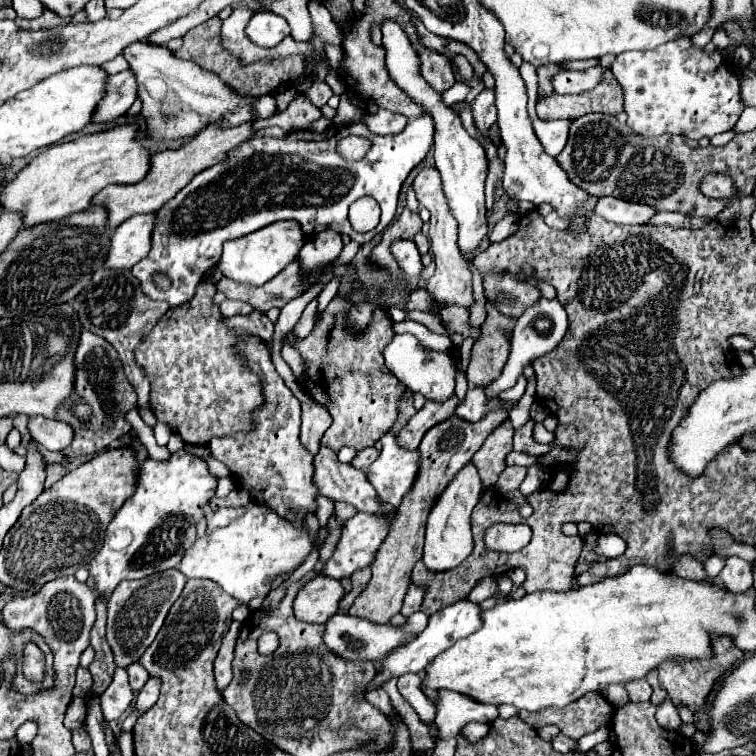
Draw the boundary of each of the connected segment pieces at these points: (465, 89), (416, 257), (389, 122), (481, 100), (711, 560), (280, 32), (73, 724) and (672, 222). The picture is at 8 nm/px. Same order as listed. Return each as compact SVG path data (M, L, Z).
M457 81L451 88L441 94L442 101L447 106L452 106L457 102L465 100L470 91L468 83Z
M399 240L393 246L393 254L397 258L399 268L409 276L419 276L423 272L421 254L415 250L415 244L411 240Z
M377 110L375 114L369 114L365 118L365 124L371 132L375 134L381 134L381 136L393 136L397 132L403 132L403 128L407 126L407 116L401 116L401 114L395 114L395 112L389 112L389 110Z
M485 88L475 100L473 100L473 118L475 126L487 136L489 126L497 120L497 108L495 108L495 88Z
M707 556L707 560L703 562L703 568L705 568L707 576L717 578L721 568L723 568L723 558L719 558L719 556Z
M257 10L247 28L245 34L251 42L263 46L263 48L273 48L277 46L285 36L289 36L289 24L285 22L285 18L267 12L267 10Z
M73 698L67 712L65 712L65 724L69 730L77 730L83 726L83 720L87 716L87 708L85 708L85 700L83 698Z
M657 212L650 220L650 225L673 226L673 228L703 228L711 220L709 218L687 218L679 212Z

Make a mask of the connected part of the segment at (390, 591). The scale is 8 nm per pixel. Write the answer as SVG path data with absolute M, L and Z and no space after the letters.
M503 410L489 412L479 422L467 422L459 416L451 416L439 424L435 424L421 440L419 452L423 456L423 468L419 468L419 480L415 480L415 488L403 498L403 504L397 508L395 524L387 536L387 540L381 544L375 564L371 564L371 580L367 588L355 598L353 606L349 608L349 614L363 616L367 620L375 622L389 622L391 616L399 612L403 606L403 598L409 590L411 582L411 568L417 560L421 560L423 552L423 528L427 522L427 516L435 504L435 500L443 494L443 490L451 484L455 474L463 468L463 464L469 464L473 454L479 450L479 446L485 442L485 438L491 434L493 428L497 428L503 420L507 420L509 414Z

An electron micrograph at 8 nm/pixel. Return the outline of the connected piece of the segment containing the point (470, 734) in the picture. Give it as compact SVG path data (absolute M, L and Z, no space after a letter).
M471 722L467 726L463 726L463 734L469 738L469 740L481 740L485 734L487 734L487 726L481 724L481 722Z

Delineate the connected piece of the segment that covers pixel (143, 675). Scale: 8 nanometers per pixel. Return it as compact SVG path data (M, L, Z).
M139 662L127 666L127 672L129 672L129 686L131 686L133 692L139 692L145 686L145 682L149 680L147 670Z

